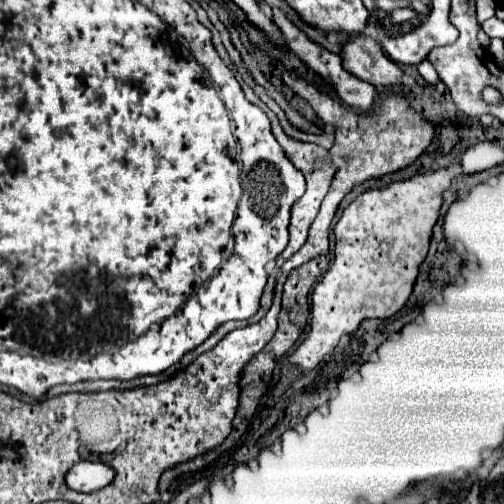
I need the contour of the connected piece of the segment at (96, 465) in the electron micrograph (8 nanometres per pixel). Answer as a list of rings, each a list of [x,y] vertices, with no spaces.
[[[82,460],[66,474],[66,486],[78,492],[94,492],[114,480],[114,470],[102,462]]]

